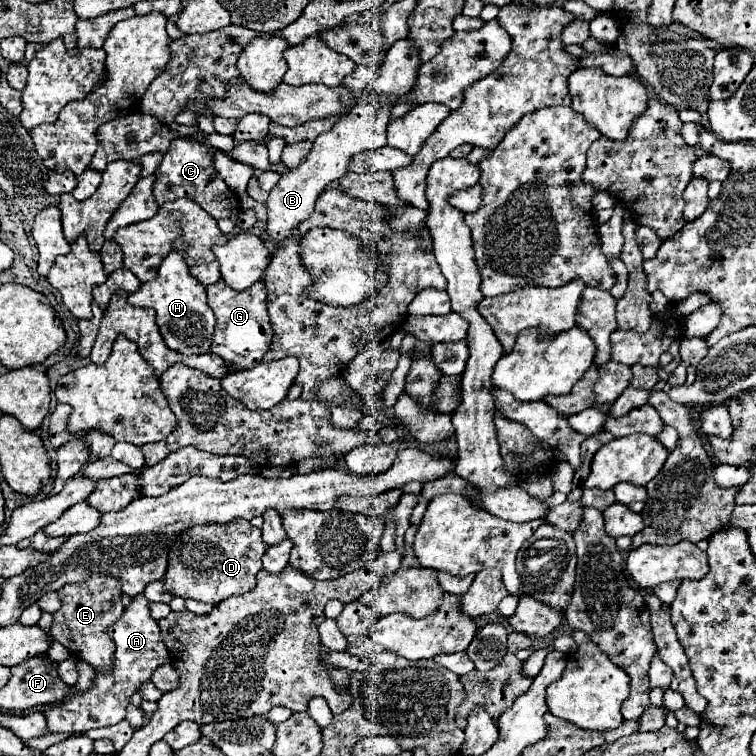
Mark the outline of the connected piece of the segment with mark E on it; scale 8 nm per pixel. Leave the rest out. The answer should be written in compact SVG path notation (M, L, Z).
M92 576L82 584L68 584L60 588L62 608L54 612L54 624L50 628L52 636L68 648L72 654L82 658L92 666L96 674L110 674L114 662L114 642L108 636L108 628L124 614L122 592L116 578L110 576Z

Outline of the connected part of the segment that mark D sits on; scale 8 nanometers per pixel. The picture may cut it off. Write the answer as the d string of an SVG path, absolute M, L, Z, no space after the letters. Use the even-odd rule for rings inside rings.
M234 520L228 524L198 524L180 532L168 552L168 570L164 574L164 588L182 598L218 604L226 598L240 596L256 586L256 574L262 570L262 556L266 552L260 530L248 520Z

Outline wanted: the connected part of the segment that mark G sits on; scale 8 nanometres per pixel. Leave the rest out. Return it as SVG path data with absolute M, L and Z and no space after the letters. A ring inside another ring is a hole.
M218 280L216 284L208 286L206 292L208 292L208 304L216 316L216 332L214 332L210 350L214 354L220 354L220 358L224 358L228 364L240 370L254 368L256 364L260 364L264 354L270 350L270 342L274 338L272 324L268 318L264 282L258 280L248 290L234 292L222 280Z

